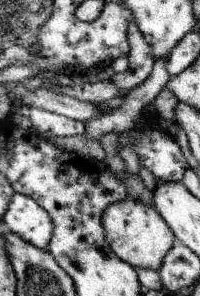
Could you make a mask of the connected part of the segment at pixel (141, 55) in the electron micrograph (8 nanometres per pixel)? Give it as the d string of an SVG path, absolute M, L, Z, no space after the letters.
M132 22L132 26L128 28L128 39L131 44L131 52L128 55L129 68L124 72L114 73L108 79L108 82L116 84L116 88L121 91L140 86L150 76L155 63L152 48L146 44L136 22Z

